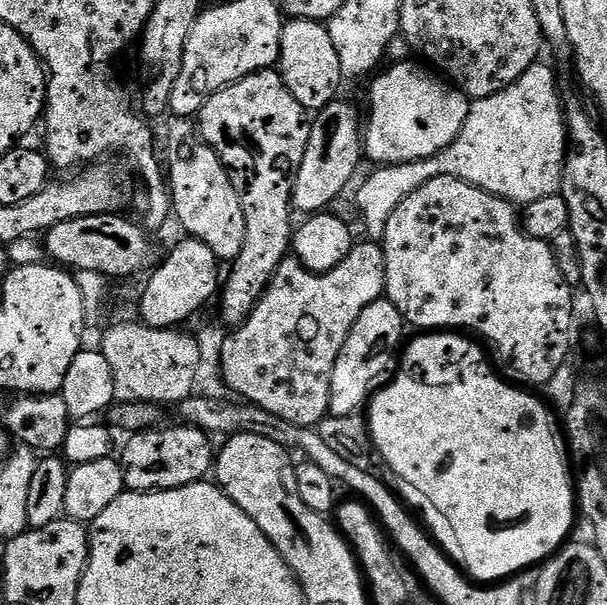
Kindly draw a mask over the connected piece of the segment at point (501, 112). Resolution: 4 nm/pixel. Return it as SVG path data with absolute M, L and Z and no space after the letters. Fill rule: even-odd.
M531 65L501 93L473 100L462 131L454 143L450 143L450 147L438 155L425 161L373 168L373 173L364 182L359 182L360 190L354 193L361 211L362 225L368 228L367 236L383 238L390 215L398 211L398 203L402 203L406 195L418 191L418 187L430 179L462 179L517 207L559 193L560 181L564 177L564 154L568 152L568 127L562 89L556 86L557 70L549 65Z

